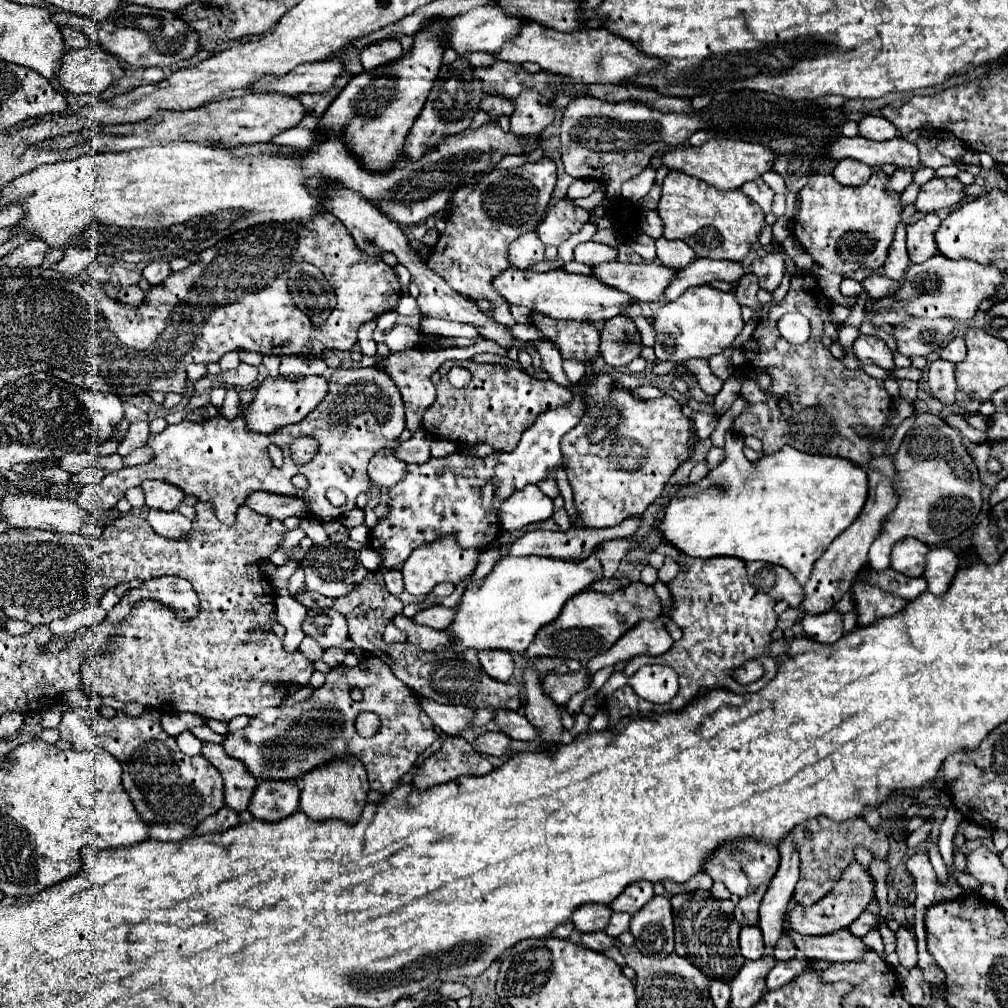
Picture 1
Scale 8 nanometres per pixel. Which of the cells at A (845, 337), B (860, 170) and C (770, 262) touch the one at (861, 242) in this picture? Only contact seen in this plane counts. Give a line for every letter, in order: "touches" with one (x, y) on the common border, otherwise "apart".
A: apart
B: touches (849, 186)
C: apart

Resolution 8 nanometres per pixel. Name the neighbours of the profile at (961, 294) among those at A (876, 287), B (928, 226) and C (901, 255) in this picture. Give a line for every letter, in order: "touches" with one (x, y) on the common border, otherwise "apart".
A: touches (890, 294)
B: touches (924, 261)
C: touches (905, 272)

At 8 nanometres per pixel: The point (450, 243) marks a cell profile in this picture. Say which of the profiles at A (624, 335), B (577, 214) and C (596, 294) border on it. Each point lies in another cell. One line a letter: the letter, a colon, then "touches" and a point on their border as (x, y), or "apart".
A: apart
B: touches (542, 219)
C: touches (496, 290)

